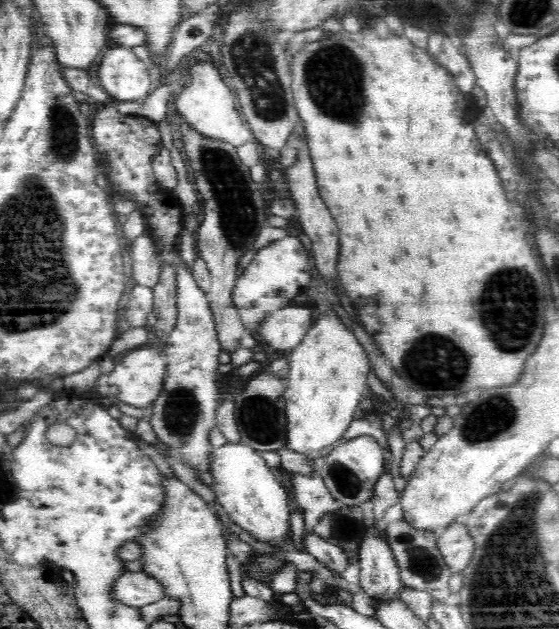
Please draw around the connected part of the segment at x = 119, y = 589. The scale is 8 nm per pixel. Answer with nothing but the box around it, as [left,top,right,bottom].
[108,571,166,609]

